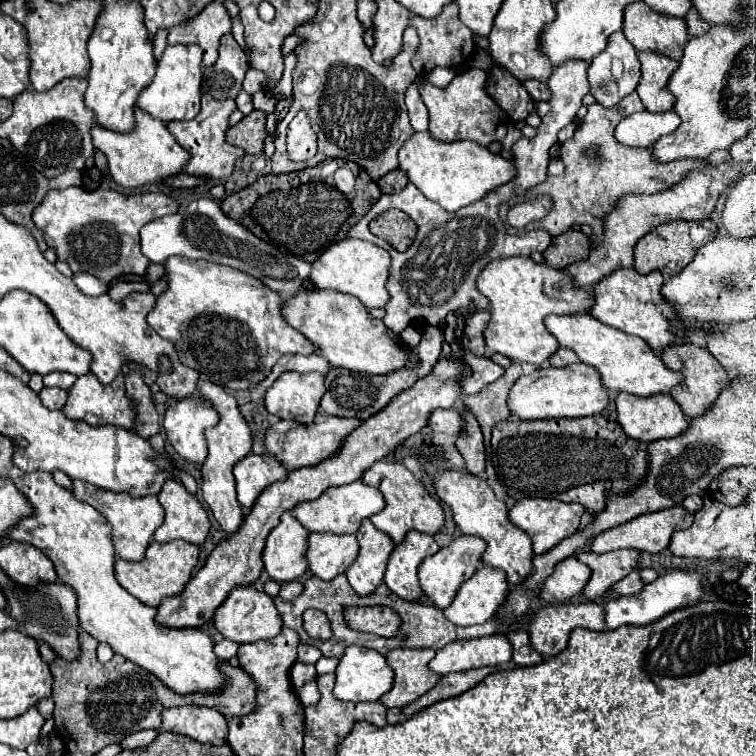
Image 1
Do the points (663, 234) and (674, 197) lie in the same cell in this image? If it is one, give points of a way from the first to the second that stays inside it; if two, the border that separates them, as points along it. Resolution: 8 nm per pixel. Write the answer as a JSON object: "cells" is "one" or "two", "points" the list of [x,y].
{"cells":"two","points":[[633,268],[634,245],[646,233],[668,221],[688,221]]}

